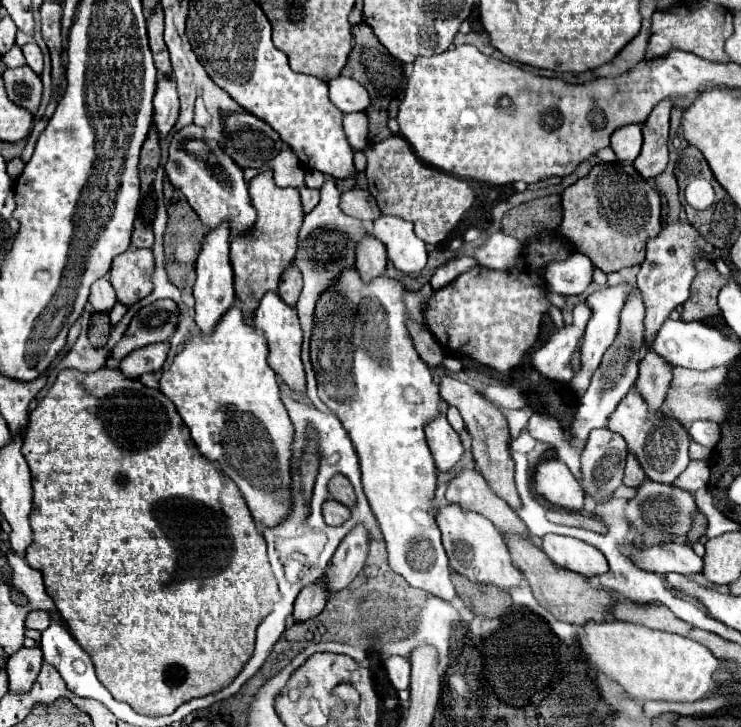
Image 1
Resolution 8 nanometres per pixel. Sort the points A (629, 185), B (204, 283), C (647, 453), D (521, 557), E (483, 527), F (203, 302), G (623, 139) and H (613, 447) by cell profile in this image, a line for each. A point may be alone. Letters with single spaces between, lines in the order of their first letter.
A
B F
C
D
E
G
H

